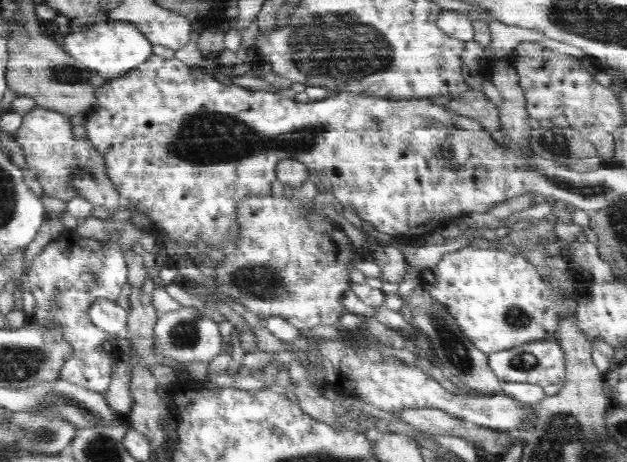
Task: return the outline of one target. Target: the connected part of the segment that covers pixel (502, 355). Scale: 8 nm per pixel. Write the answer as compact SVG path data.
M557 339L546 341L532 341L513 349L496 351L489 355L489 367L502 382L525 383L539 385L543 388L548 385L561 385L565 382L566 362L564 352Z

